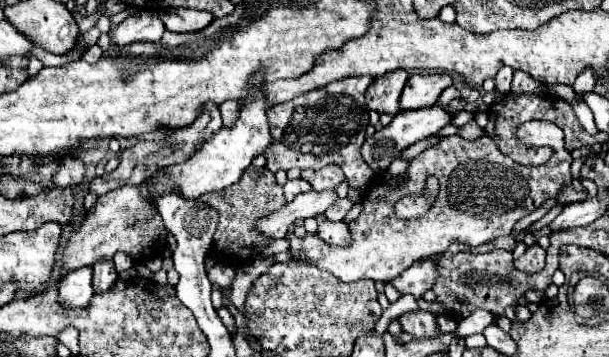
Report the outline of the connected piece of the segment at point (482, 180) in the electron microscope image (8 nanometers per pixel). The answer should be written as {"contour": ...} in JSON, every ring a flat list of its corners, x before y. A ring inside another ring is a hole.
{"contour":[[482,134,476,140,446,136,436,146,410,160,402,176,382,172,374,178,362,200,362,214,348,224,354,240,352,246,328,246,316,234,306,234,304,238,292,236,292,258,314,262,342,282,356,282,362,278,388,282,414,262,448,252,452,242,462,242,466,248,476,250,498,236,510,234,522,216,534,212,544,200,558,196,558,192,572,182,572,161,571,153,565,149,565,142,546,164,522,166,504,156,488,134],[428,176,436,176,440,180,440,194,432,210,408,222,396,218,392,214,392,202,404,194,422,190]]}

